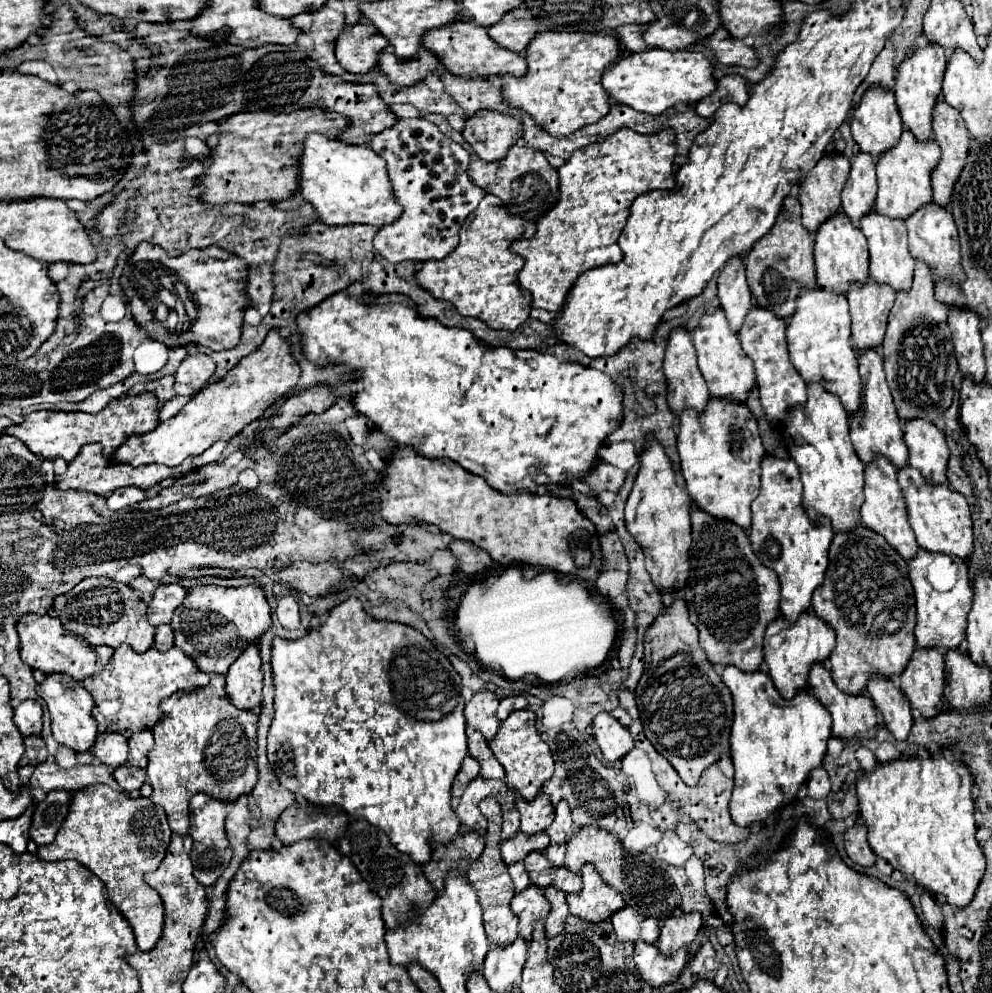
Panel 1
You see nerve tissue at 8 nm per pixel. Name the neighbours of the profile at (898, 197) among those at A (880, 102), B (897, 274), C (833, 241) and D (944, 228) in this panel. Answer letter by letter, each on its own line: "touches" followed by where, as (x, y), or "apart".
A: touches (892, 146)
B: touches (888, 216)
C: apart
D: touches (917, 210)

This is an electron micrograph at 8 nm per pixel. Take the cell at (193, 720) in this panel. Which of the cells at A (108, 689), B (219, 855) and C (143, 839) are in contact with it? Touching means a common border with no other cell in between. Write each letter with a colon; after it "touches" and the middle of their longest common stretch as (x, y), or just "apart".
A: touches (176, 692)
B: touches (189, 803)
C: touches (164, 811)

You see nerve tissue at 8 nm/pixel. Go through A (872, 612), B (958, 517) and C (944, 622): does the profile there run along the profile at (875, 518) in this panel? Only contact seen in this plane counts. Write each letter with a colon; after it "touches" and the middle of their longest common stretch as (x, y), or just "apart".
A: touches (886, 541)
B: touches (906, 509)
C: touches (914, 556)

